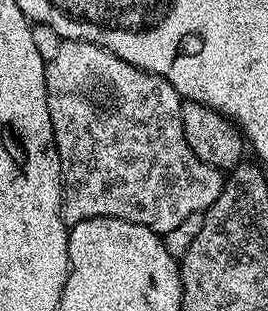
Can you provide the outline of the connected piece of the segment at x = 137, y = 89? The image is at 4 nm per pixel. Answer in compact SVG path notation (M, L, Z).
M63 40L57 54L46 63L46 90L48 91L48 115L52 119L54 142L58 148L58 158L62 168L62 218L67 227L80 223L84 219L119 217L128 223L143 225L153 233L164 235L172 231L172 227L177 227L183 219L188 219L188 215L203 214L209 205L216 203L222 190L223 174L212 166L204 164L194 154L192 147L188 147L188 139L184 139L184 127L180 119L183 98L178 96L176 87L172 87L168 79L137 69L132 63L112 55L112 51L99 45L93 45L87 41Z

